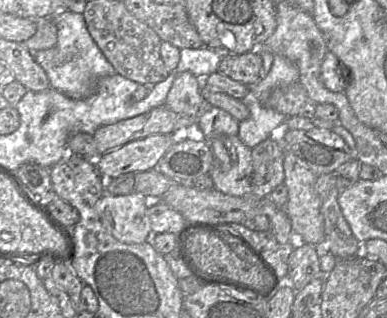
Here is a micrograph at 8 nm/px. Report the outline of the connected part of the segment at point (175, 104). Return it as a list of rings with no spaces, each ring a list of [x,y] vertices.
[[[191,72],[178,73],[164,105],[175,113],[200,115],[206,108],[202,83]]]

